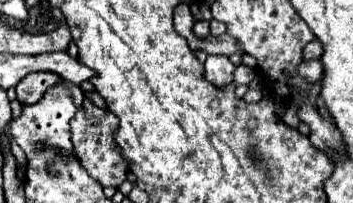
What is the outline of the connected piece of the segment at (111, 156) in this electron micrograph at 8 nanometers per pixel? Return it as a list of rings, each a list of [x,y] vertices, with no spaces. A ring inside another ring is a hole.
[[[84,93],[82,109],[78,109],[74,119],[70,121],[70,127],[72,127],[72,143],[74,143],[76,157],[80,159],[82,167],[90,173],[90,177],[94,177],[102,187],[108,187],[108,185],[118,187],[120,183],[124,183],[130,165],[120,155],[120,147],[114,141],[114,133],[118,129],[118,117],[108,109],[96,107]]]

